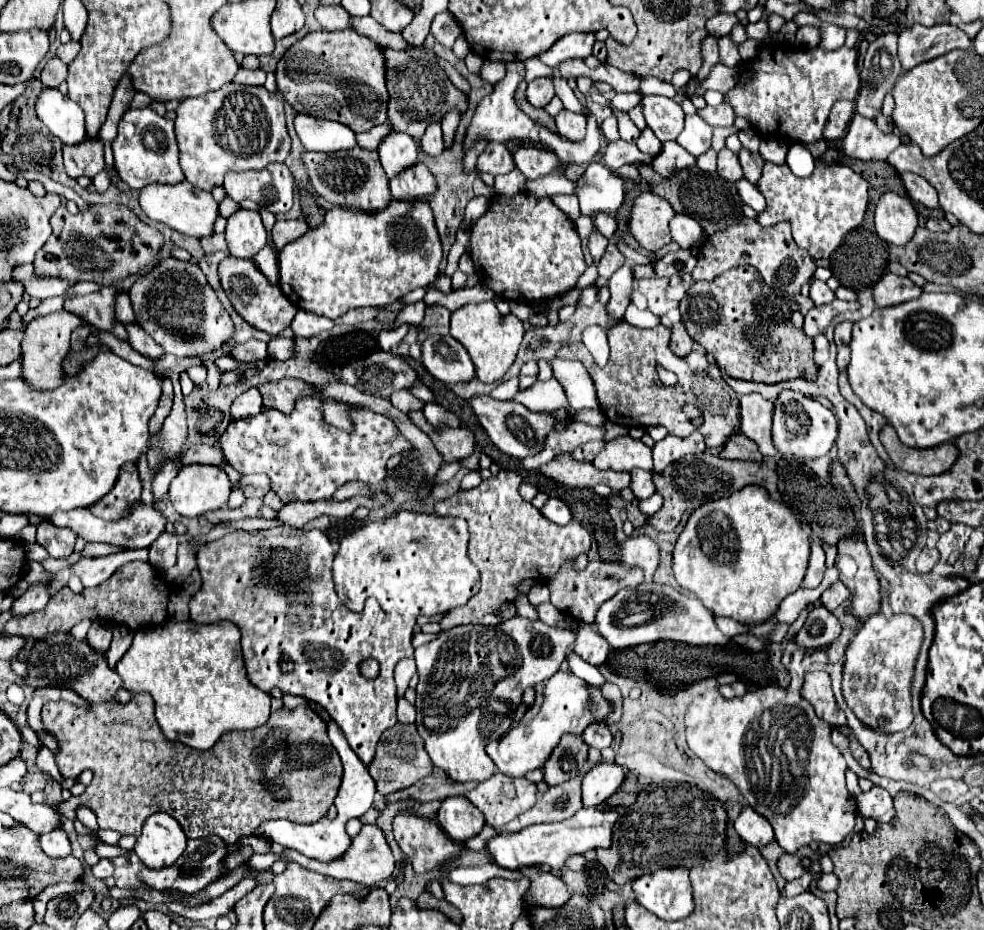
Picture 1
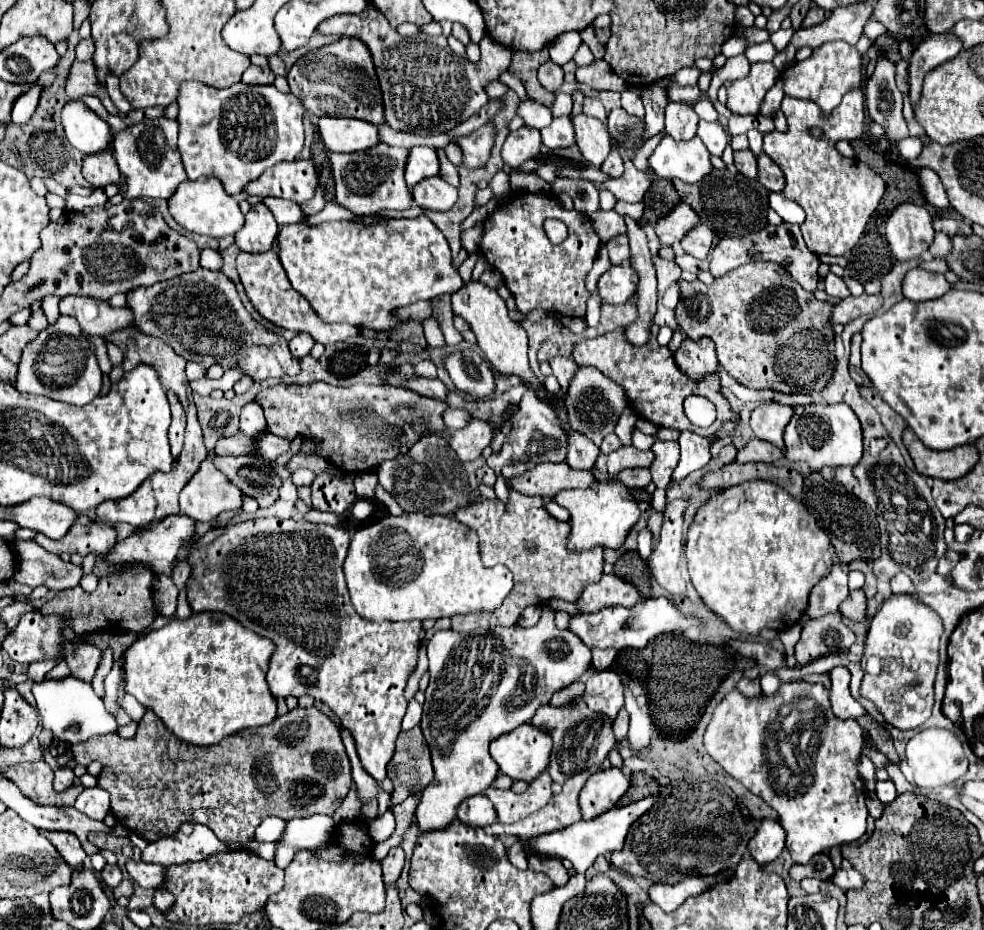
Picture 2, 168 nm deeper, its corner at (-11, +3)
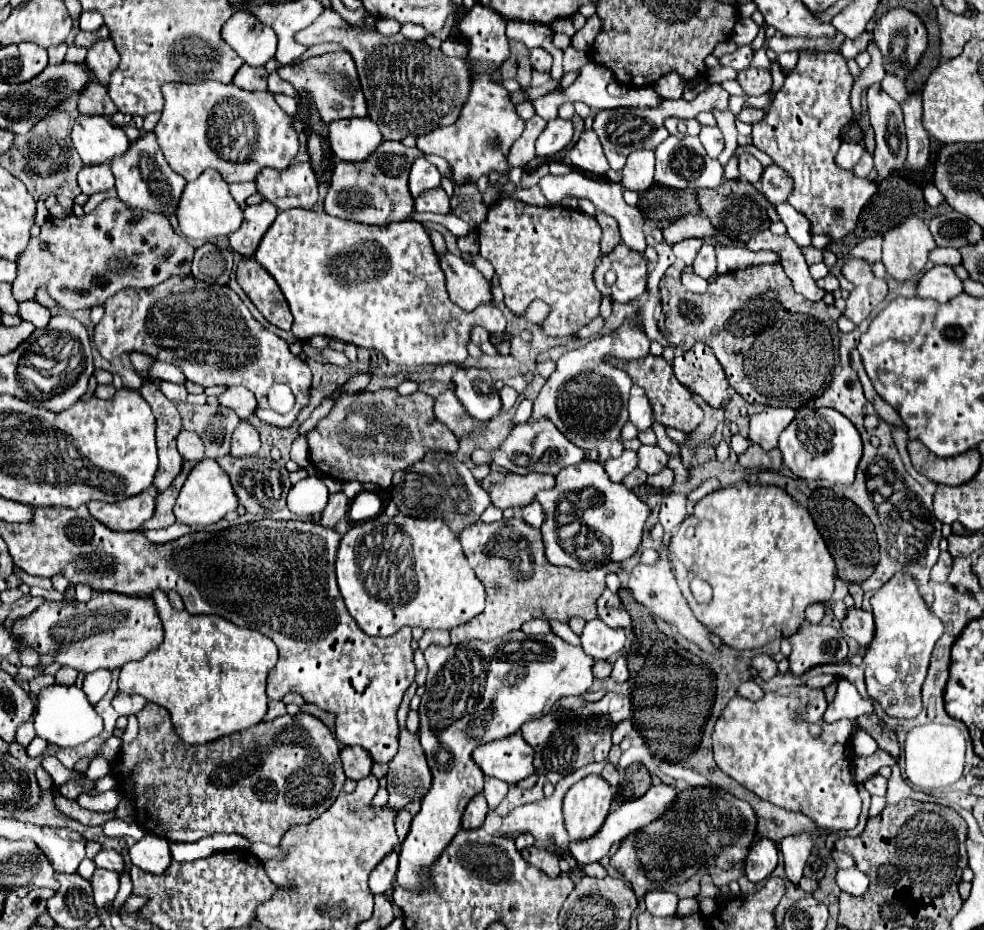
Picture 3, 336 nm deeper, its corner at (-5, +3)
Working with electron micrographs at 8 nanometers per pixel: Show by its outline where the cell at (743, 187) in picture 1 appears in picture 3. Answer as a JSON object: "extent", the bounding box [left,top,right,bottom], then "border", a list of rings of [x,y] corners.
{"extent":[774,202,810,246],"border":[[[782,202],[782,204],[776,204],[774,206],[780,220],[786,224],[788,228],[788,234],[792,236],[792,240],[798,244],[798,246],[810,246],[810,234],[808,234],[808,218],[804,218],[804,214],[796,212],[788,202]]]}

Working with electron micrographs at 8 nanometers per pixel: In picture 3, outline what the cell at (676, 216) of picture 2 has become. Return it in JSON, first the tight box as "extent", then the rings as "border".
{"extent":[664,214,716,246],"border":[[[688,214],[664,230],[664,240],[666,240],[666,244],[672,246],[686,238],[706,238],[706,236],[714,236],[714,234],[716,234],[716,230],[708,222],[708,218],[704,218],[700,214]]]}

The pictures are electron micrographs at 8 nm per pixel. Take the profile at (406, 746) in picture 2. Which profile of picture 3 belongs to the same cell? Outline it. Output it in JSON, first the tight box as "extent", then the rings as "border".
{"extent":[386,682,432,808],"border":[[[413,682],[402,699],[402,702],[398,708],[397,718],[398,724],[400,726],[400,750],[398,750],[398,754],[392,758],[392,762],[388,764],[388,776],[386,776],[386,780],[388,780],[388,806],[390,808],[404,808],[408,802],[412,802],[412,800],[418,800],[420,802],[420,798],[430,790],[430,784],[432,784],[432,776],[430,776],[430,770],[428,770],[428,764],[426,764],[426,758],[424,758],[424,750],[422,750],[422,746],[420,746],[420,740],[418,740],[418,734],[412,734],[412,732],[408,732],[406,730],[406,719],[408,713],[410,711],[410,702],[412,698],[416,694],[416,690],[418,685],[416,682]]]}

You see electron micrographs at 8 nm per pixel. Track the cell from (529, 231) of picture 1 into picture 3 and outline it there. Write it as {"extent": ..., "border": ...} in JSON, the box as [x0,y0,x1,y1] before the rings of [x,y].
{"extent":[478,200,602,336],"border":[[[518,200],[494,202],[486,220],[478,226],[480,256],[494,266],[500,278],[500,288],[504,292],[506,306],[516,316],[520,316],[532,300],[544,300],[552,308],[550,316],[544,322],[544,330],[548,336],[570,336],[572,332],[578,332],[582,326],[586,326],[598,316],[602,294],[594,286],[592,272],[600,262],[600,238],[602,232],[594,216],[566,208],[530,206]]]}

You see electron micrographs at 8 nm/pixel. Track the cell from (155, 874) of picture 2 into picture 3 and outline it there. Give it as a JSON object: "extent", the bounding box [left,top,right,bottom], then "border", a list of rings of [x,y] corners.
{"extent":[94,850,124,872],"border":[[[102,850],[94,858],[94,864],[96,864],[96,868],[106,868],[106,870],[114,870],[114,872],[124,870],[124,858],[116,850]]]}

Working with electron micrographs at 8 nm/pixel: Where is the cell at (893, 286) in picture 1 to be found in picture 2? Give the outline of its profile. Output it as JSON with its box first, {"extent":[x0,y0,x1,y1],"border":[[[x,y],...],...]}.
{"extent":[904,268,952,302],"border":[[[914,268],[904,278],[904,296],[914,302],[940,298],[948,290],[952,290],[952,284],[944,278],[944,274]]]}

